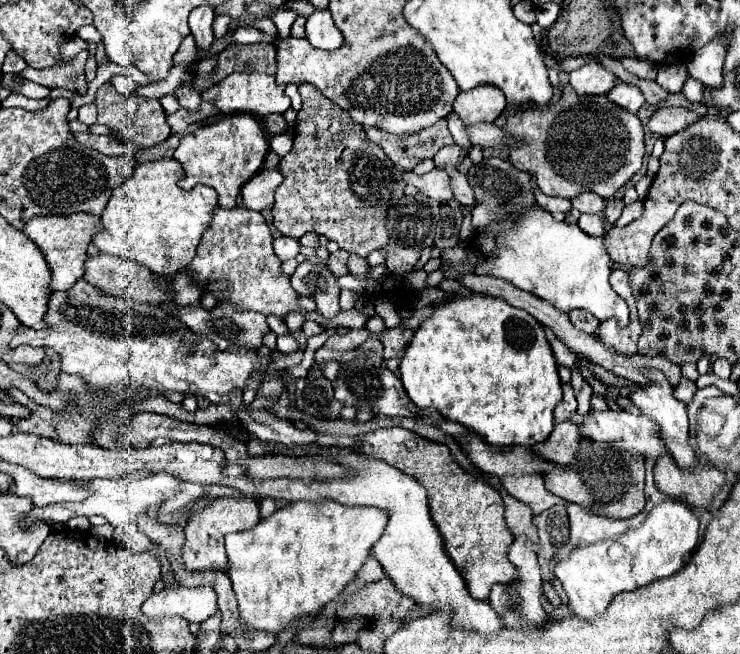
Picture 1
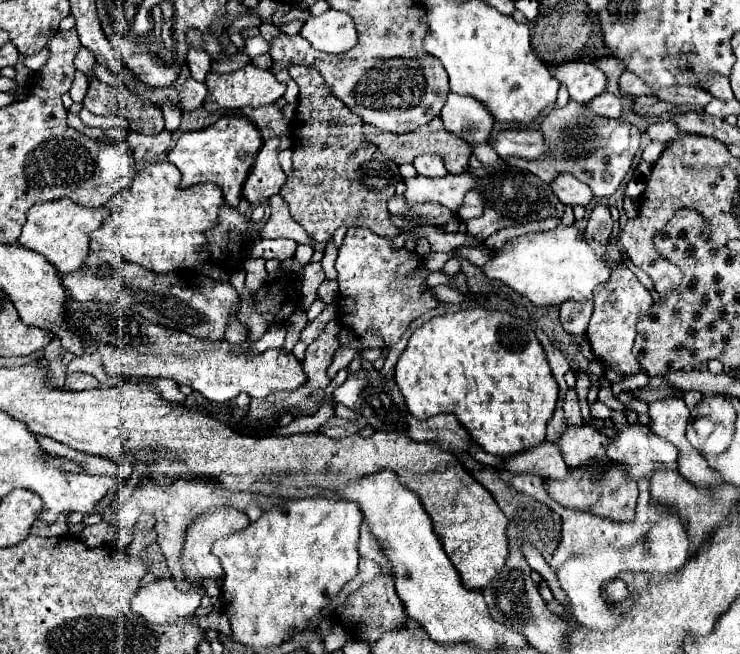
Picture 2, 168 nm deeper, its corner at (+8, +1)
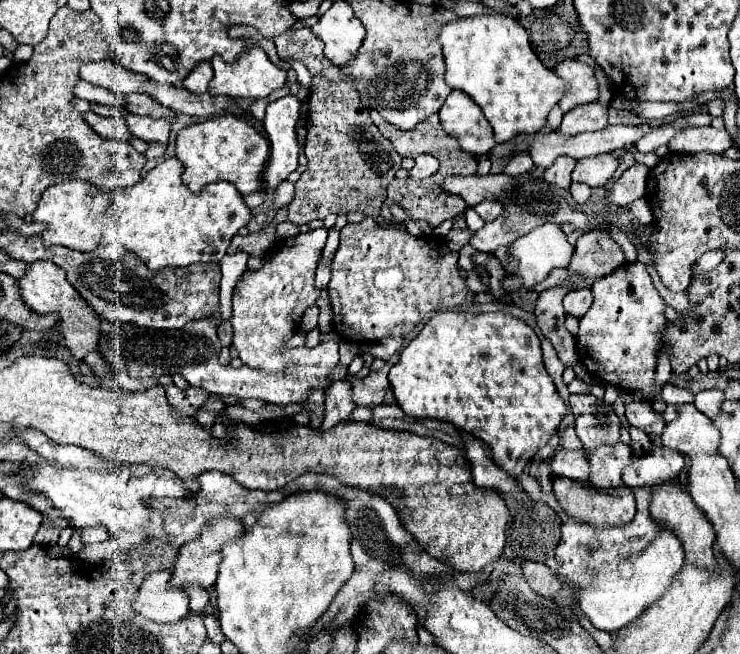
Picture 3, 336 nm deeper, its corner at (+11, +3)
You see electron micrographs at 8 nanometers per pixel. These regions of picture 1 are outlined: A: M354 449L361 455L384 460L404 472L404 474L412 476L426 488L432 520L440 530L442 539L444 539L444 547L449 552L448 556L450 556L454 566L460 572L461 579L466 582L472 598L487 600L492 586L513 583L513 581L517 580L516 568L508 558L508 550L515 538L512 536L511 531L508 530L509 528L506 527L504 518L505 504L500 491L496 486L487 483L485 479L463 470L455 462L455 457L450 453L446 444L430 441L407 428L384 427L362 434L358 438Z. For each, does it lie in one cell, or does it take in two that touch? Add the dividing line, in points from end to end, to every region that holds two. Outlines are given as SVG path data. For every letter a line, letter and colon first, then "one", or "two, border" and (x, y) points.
A: one

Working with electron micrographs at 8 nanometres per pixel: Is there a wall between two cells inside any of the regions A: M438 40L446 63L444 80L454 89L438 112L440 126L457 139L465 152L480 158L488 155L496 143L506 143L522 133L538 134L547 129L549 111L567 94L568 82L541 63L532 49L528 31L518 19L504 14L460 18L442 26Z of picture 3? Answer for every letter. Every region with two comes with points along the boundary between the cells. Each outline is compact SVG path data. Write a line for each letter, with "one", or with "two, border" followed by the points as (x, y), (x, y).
A: two, border (454, 90), (459, 89), (463, 91), (480, 108), (490, 125), (496, 142)

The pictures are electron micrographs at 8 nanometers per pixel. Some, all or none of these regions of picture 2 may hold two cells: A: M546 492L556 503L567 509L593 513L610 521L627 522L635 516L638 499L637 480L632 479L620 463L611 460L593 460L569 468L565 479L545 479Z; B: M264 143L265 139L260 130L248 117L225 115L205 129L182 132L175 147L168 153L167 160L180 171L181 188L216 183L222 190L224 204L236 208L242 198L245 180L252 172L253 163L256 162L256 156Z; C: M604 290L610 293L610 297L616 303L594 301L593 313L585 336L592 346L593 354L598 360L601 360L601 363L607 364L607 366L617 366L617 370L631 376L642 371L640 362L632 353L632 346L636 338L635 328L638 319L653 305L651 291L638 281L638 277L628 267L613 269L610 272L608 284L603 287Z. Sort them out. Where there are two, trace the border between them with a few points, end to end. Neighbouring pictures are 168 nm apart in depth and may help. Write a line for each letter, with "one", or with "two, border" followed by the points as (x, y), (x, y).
A: one
B: one
C: one

